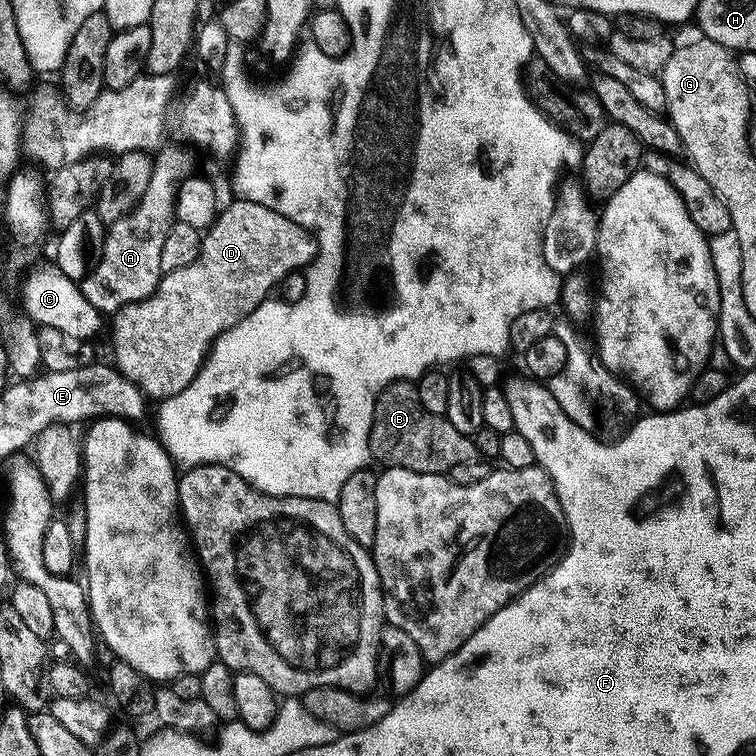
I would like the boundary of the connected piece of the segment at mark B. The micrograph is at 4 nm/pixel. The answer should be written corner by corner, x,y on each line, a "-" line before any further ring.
407,380
387,384
377,396
368,450
371,459
375,463
377,460
384,468
405,468
422,474
448,474
454,466
458,466
458,462
470,462
478,456
475,439
454,430
445,417
425,410
422,402
418,402
415,383

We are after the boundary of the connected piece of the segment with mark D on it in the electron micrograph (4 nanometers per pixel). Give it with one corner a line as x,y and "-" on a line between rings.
233,199
219,209
215,223
203,233
200,253
190,266
182,270
163,273
160,285
145,298
123,304
111,317
112,356
114,367
134,384
149,401
168,400
174,394
186,390
196,377
212,341
221,332
230,330
242,318
249,316
263,300
269,299
268,292
277,287
286,274
305,269
315,255
315,241
311,232
300,227
274,210
256,202

